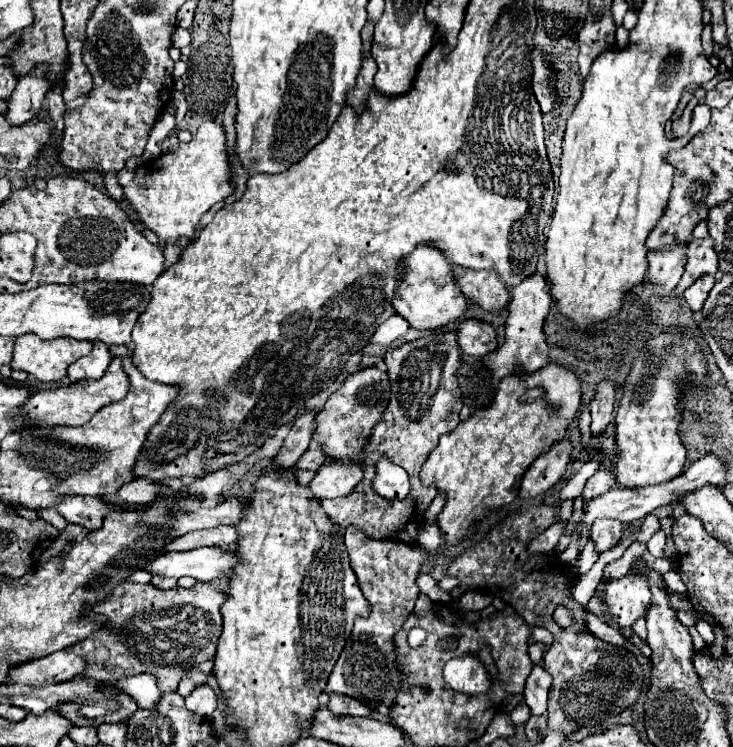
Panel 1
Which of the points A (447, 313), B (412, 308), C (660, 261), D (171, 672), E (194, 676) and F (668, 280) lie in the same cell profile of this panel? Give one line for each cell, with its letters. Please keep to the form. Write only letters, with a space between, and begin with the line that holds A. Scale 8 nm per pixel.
A B
C F
D
E

